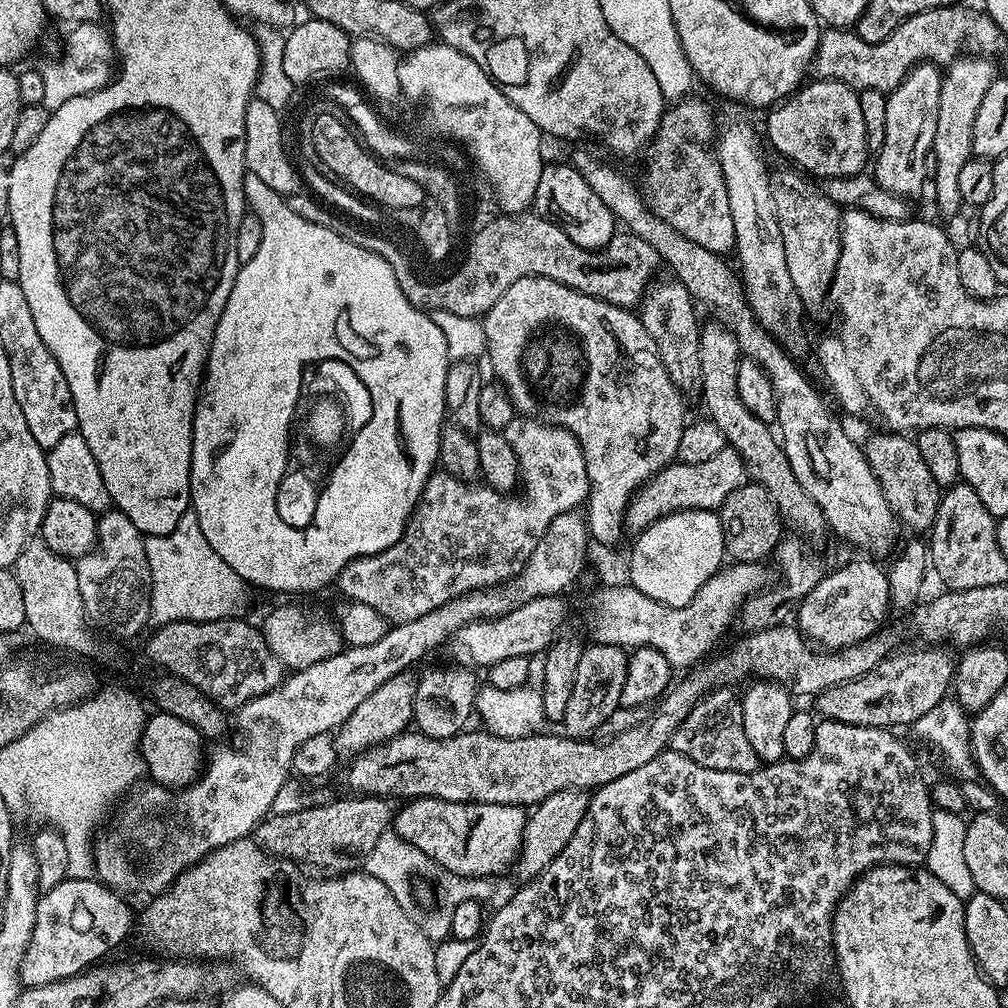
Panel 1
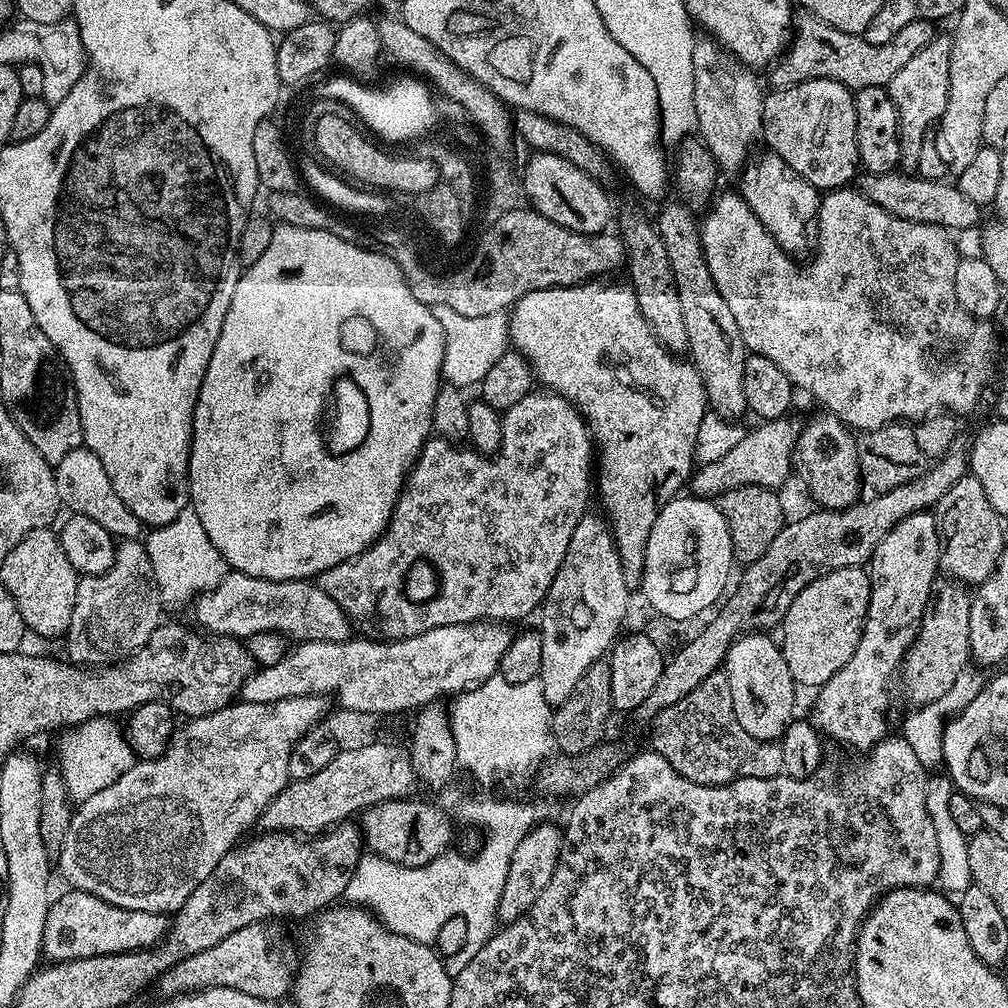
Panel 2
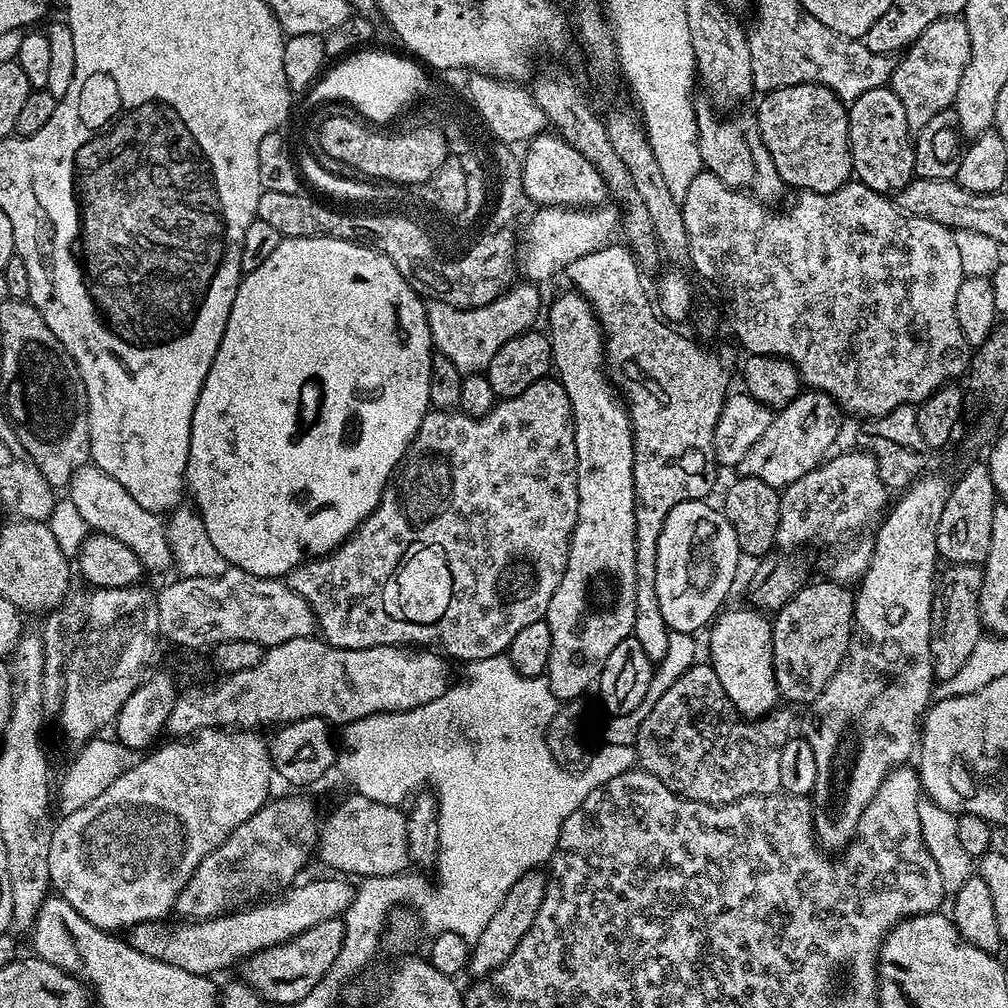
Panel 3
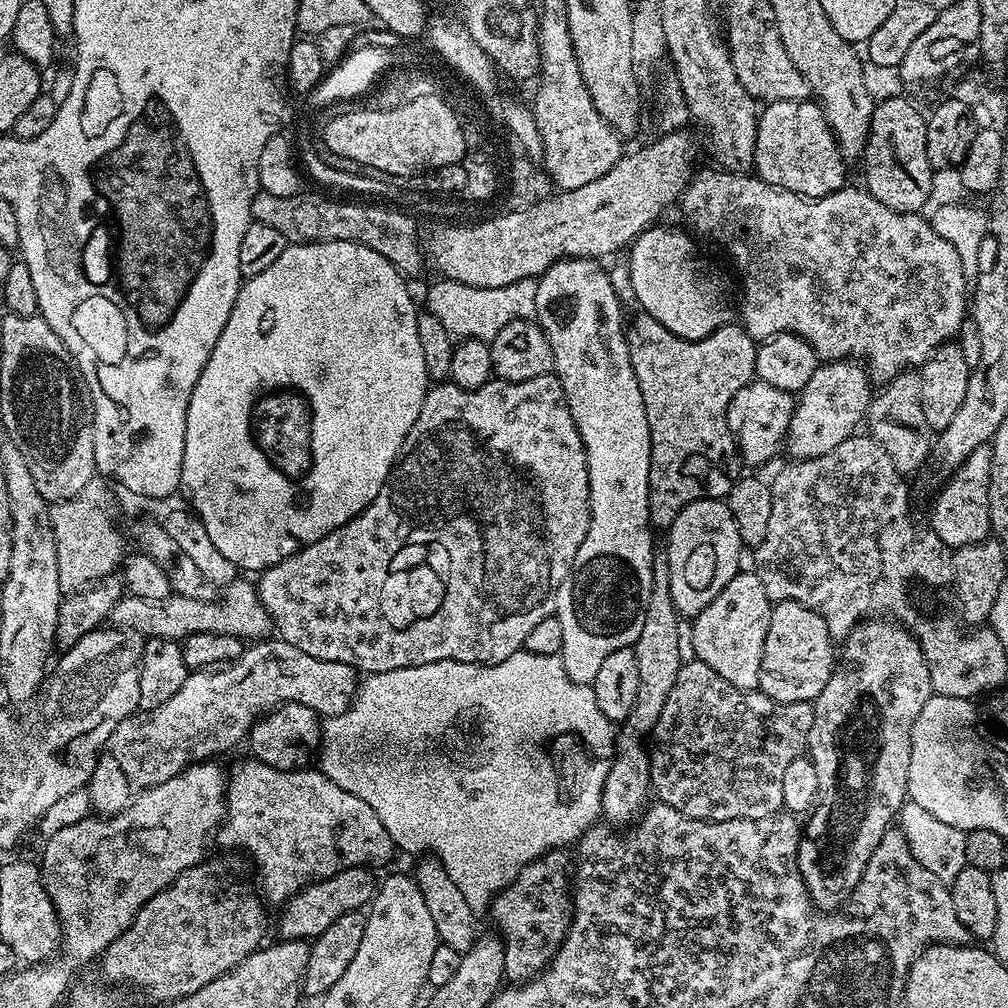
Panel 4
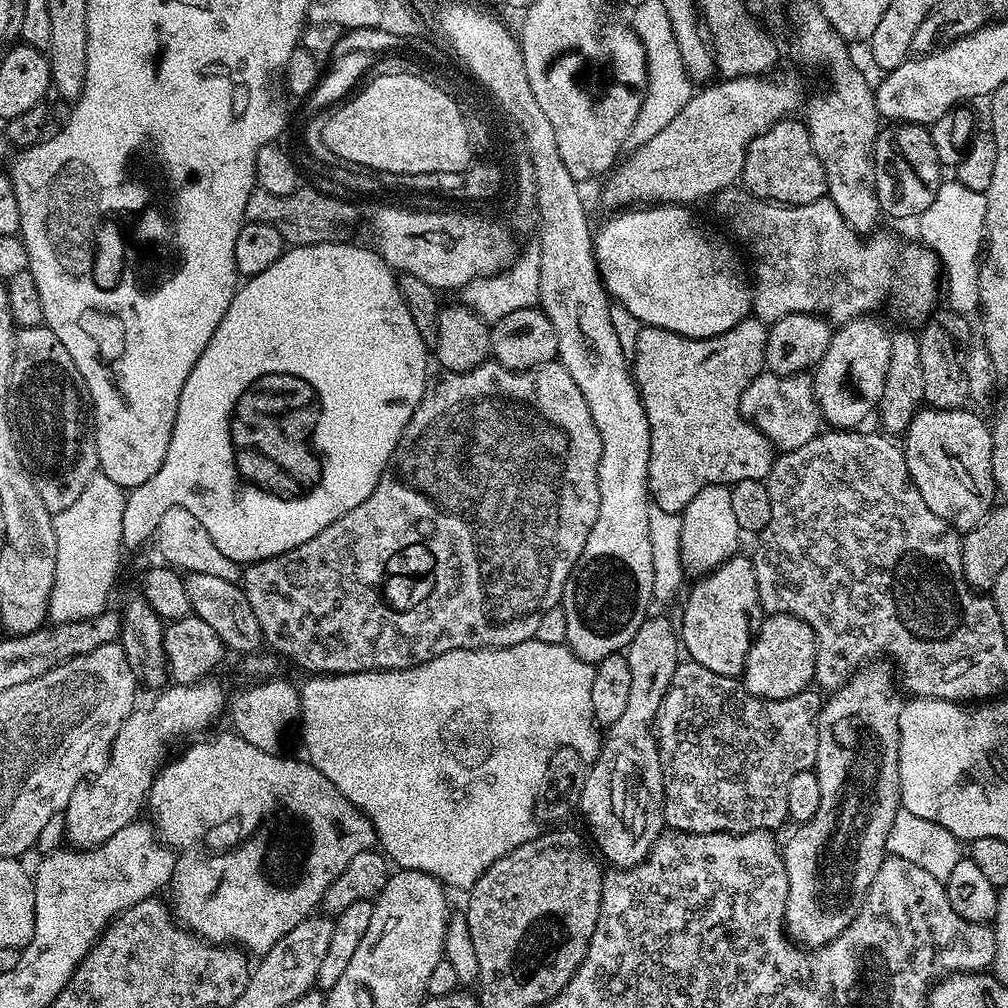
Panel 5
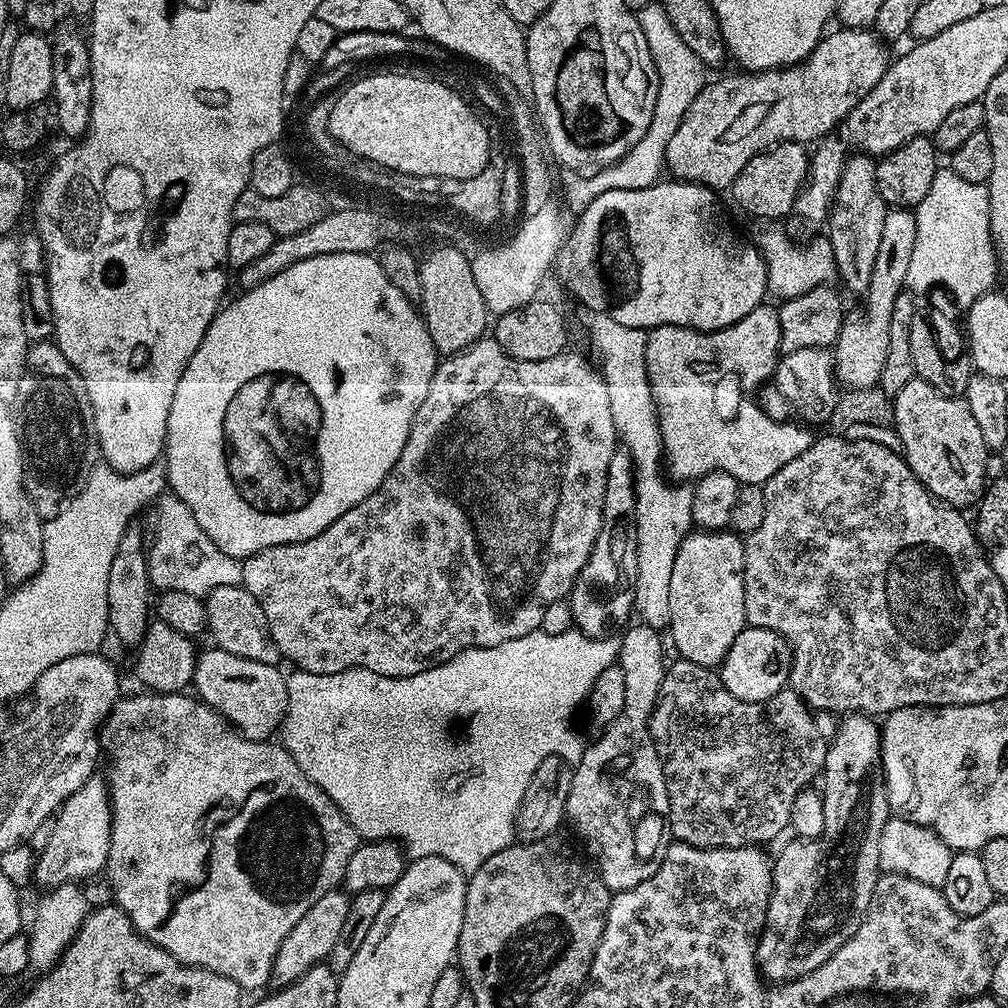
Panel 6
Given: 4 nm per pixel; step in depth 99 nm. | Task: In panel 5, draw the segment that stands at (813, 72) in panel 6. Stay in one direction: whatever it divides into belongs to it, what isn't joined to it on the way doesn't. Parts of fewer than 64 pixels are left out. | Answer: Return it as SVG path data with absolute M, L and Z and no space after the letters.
M767 75L720 78L701 87L704 88L701 92L700 89L693 91L690 102L682 106L682 110L659 134L654 134L650 142L633 147L632 156L625 155L619 161L618 167L607 177L609 202L620 204L616 206L636 206L641 202L692 206L703 196L712 198L717 192L733 187L743 177L744 159L750 142L754 142L754 138L758 138L758 134L765 132L770 125L799 113L796 111L804 100L804 88L798 77L784 76L780 81L768 79L772 78Z

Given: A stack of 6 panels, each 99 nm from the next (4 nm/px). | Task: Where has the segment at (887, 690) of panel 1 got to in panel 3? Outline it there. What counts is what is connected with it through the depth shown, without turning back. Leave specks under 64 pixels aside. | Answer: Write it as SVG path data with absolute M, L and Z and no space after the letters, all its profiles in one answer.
M948 564L942 572L942 584L948 587L944 596L944 617L939 617L938 627L932 637L934 676L937 681L949 680L966 666L966 658L974 654L982 635L980 623L980 591L984 581L984 569L978 564Z

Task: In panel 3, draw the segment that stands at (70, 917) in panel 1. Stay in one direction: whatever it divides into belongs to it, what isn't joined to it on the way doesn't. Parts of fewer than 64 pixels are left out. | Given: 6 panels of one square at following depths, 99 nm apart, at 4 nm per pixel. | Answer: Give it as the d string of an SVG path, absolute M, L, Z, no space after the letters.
M332 879L336 880L308 880L305 884L297 883L285 891L289 892L281 900L272 900L269 904L257 903L255 906L252 906L257 906L257 908L249 907L247 910L233 910L210 920L176 922L180 924L168 924L169 922L161 922L159 920L147 920L141 924L131 925L127 929L126 939L130 947L142 954L146 954L150 958L161 960L170 966L178 966L182 970L190 970L190 974L211 977L213 974L216 974L212 972L220 972L223 968L228 968L236 962L238 964L254 953L261 952L263 948L286 943L290 938L294 938L298 934L302 934L306 930L318 926L318 922L326 922L327 920L343 917L345 910L351 904L354 888L352 884L347 884L347 882L349 883L347 879Z

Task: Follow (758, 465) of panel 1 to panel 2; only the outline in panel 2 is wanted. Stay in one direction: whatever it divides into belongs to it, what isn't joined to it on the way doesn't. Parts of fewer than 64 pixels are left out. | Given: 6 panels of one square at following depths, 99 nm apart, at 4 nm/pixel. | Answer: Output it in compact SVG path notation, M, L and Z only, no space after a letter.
M680 204L666 205L654 216L654 223L662 238L662 246L666 246L670 270L678 286L678 302L682 302L682 323L686 326L688 339L687 355L702 378L709 409L726 420L735 421L740 418L736 416L748 412L746 390L742 390L742 370L746 370L746 358L750 353L742 342L738 321L734 314L730 314L730 306L726 306L726 298L722 298L718 286L714 286L714 278L706 266L704 251L700 249L697 217L692 217L693 213Z

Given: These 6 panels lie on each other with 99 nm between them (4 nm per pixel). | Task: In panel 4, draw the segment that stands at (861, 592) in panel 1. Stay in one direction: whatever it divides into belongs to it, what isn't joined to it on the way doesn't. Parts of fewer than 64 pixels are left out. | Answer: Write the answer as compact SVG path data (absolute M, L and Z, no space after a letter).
M793 600L773 603L770 630L766 630L766 642L762 646L759 691L779 704L816 701L834 671L832 647L830 630L813 608Z

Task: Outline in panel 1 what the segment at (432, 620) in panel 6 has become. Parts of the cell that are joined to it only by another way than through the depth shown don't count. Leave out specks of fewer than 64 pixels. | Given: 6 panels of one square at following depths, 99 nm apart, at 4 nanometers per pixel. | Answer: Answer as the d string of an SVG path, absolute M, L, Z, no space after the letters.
M518 414L502 431L518 458L519 479L524 490L519 489L515 494L503 493L485 484L454 478L443 470L433 472L408 519L402 538L376 555L350 561L340 571L336 586L345 599L372 606L389 623L404 623L468 592L503 584L522 571L534 552L536 541L546 534L554 518L579 509L587 501L586 458L582 454L582 446L578 446L578 438L556 424L544 424Z

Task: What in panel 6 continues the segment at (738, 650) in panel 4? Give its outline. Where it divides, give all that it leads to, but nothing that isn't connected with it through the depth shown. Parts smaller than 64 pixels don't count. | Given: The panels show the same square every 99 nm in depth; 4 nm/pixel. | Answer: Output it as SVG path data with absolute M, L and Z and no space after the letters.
M692 530L685 537L678 548L677 558L674 560L674 570L670 579L670 622L667 627L670 636L670 644L677 648L679 659L689 660L703 668L715 669L726 658L730 646L734 646L734 638L746 626L746 594L744 593L744 540L732 530Z

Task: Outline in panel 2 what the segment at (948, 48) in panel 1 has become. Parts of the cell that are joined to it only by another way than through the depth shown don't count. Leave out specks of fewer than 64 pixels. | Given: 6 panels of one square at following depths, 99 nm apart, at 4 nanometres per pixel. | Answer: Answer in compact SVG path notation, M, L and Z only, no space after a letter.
M800 14L795 17L794 31L790 43L782 55L771 65L768 80L773 89L788 88L791 84L801 84L807 80L833 80L850 89L866 86L885 87L926 46L934 35L933 25L927 20L915 20L910 26L902 26L890 42L874 46L864 40L863 35L855 36L838 30L834 26L822 23L811 14Z

